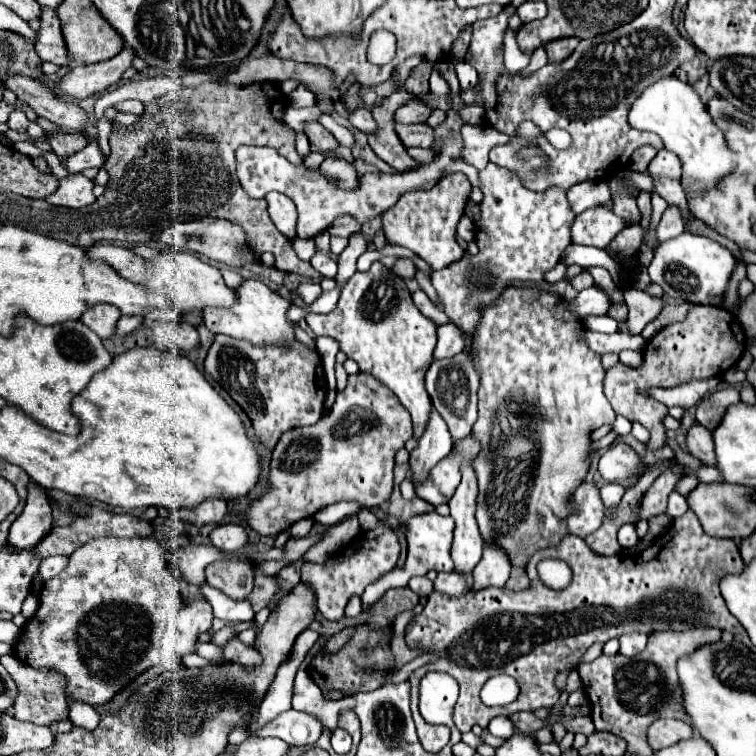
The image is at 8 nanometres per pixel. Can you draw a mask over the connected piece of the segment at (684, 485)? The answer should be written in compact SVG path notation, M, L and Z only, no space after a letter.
M685 476L685 478L679 480L679 484L675 486L675 490L677 490L679 494L687 496L687 494L697 486L697 484L699 484L699 480L695 480L695 476Z

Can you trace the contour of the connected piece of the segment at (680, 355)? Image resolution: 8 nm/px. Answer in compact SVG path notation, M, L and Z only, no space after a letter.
M695 306L689 310L683 322L675 322L657 332L643 348L643 364L629 368L625 364L615 364L607 370L605 376L605 396L611 402L613 410L619 416L629 418L631 422L643 424L651 440L647 442L649 450L659 450L665 446L663 420L667 416L667 406L649 396L653 388L669 388L687 380L703 380L711 376L721 376L725 370L733 368L741 354L745 352L745 332L737 322L735 314L719 306Z

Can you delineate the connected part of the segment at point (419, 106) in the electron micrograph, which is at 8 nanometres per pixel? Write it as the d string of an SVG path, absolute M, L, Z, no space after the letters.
M413 98L409 100L407 104L403 104L397 112L395 112L395 120L397 122L403 122L403 124L413 124L413 122L425 122L429 116L431 116L431 108L419 100L419 98Z

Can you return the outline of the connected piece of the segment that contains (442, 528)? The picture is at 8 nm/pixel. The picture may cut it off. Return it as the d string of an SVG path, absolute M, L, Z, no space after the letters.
M435 510L411 516L407 520L407 562L405 572L411 576L425 576L429 570L435 572L453 572L455 564L451 560L451 542L453 542L453 528L455 522L451 516L439 516Z

